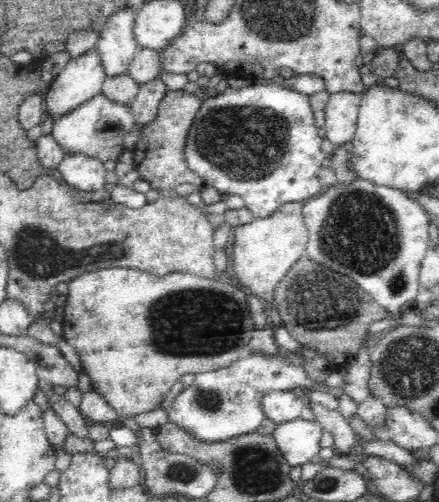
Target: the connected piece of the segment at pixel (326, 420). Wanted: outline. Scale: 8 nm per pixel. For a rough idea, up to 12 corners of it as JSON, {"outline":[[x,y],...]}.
{"outline":[[312,407],[334,437],[335,454],[353,454],[357,434],[336,409]]}

